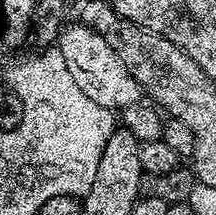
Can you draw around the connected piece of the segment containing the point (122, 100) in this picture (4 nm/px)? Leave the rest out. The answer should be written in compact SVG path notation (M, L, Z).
M70 23L62 26L61 32L57 37L57 48L61 55L65 55L65 67L69 67L69 75L73 75L77 87L93 99L93 103L101 103L101 107L112 111L122 111L130 105L140 104L141 90L137 79L129 75L129 67L121 63L117 51L97 35L88 25L82 23Z

